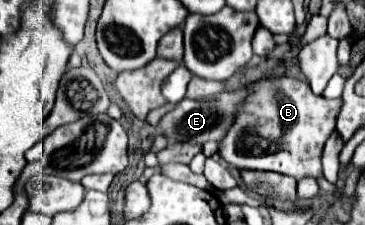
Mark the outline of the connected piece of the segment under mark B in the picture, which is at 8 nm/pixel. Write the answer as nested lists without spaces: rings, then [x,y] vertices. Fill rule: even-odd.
[[[287,76],[271,80],[259,78],[247,84],[245,90],[247,90],[245,102],[237,106],[237,114],[231,128],[219,140],[219,156],[239,170],[273,170],[279,174],[293,176],[297,181],[303,179],[303,176],[313,176],[316,181],[323,177],[321,164],[323,144],[335,130],[341,100],[327,100],[323,96],[315,96],[307,82]],[[277,138],[281,142],[295,146],[271,152],[271,146],[279,144]]]

